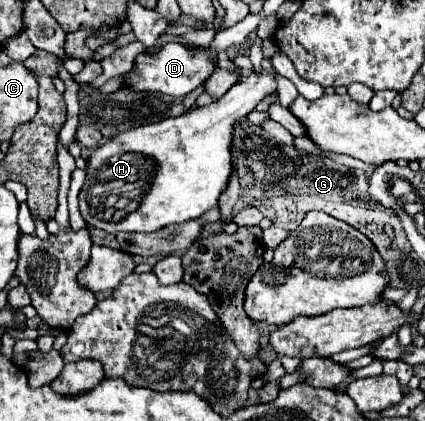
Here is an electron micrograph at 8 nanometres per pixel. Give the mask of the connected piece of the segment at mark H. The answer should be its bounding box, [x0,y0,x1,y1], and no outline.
[79,69,277,235]

